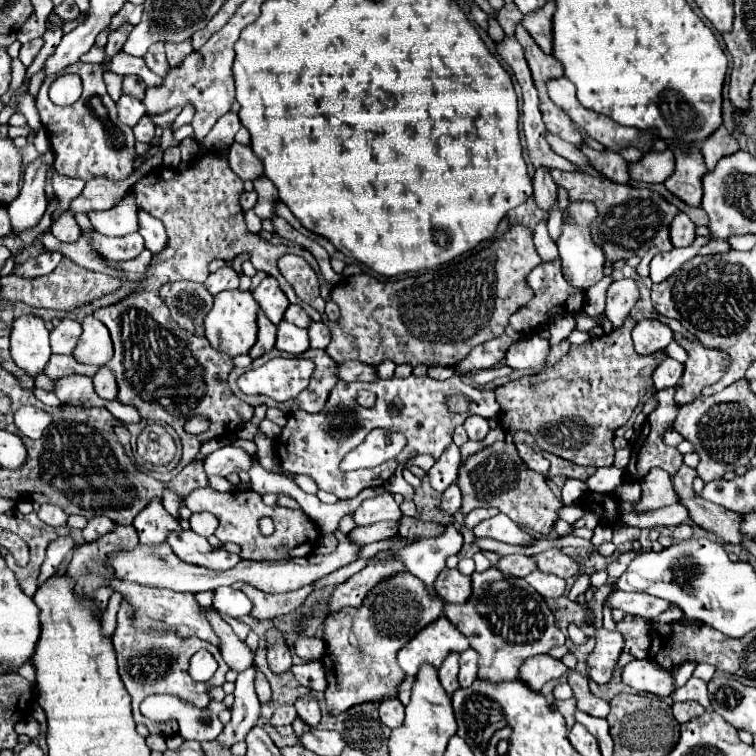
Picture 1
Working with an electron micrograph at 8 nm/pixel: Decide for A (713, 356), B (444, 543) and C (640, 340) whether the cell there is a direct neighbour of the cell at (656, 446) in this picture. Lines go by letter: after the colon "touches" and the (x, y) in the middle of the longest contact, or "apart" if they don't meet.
A: touches (674, 399)
B: apart
C: apart

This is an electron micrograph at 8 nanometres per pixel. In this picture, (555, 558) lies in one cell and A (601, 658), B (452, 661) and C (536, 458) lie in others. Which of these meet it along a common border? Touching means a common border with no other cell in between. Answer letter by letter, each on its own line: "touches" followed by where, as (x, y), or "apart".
A: apart
B: apart
C: apart

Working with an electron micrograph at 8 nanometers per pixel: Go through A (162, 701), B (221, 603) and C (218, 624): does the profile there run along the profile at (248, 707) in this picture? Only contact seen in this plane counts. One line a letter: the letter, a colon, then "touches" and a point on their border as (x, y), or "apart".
A: touches (220, 733)
B: apart
C: touches (245, 668)

